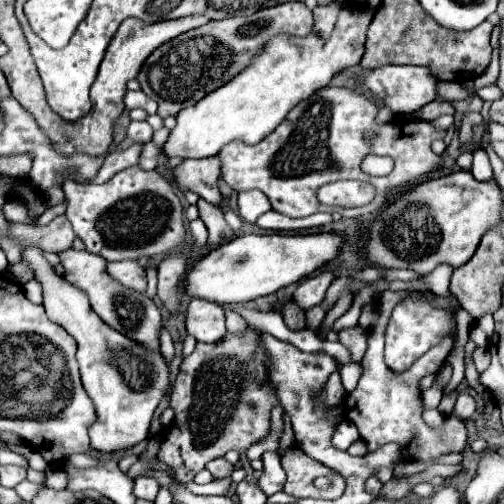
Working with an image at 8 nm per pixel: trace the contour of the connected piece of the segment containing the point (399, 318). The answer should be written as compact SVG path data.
M409 298L393 308L385 330L385 364L393 372L405 372L417 358L421 358L429 348L433 348L441 338L455 338L455 322L447 312L439 312L425 298Z

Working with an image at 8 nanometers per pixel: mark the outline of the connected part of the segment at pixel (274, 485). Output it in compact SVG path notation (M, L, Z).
M263 452L261 460L263 460L263 476L259 478L259 488L271 496L275 492L279 492L285 484L285 470L281 468L279 462L279 454L277 452Z

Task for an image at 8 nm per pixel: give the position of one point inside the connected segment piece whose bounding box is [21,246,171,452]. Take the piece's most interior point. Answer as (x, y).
(126, 381)

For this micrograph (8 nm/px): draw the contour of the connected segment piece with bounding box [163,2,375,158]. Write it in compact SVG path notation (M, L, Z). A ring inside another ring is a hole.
M331 2L329 6L315 6L313 16L315 26L311 34L305 38L291 34L273 36L231 82L181 110L177 114L177 126L163 146L165 154L207 158L215 156L231 140L241 138L247 144L257 144L285 120L295 104L309 98L319 88L325 88L343 70L357 66L365 52L365 36L375 10L341 6L335 18L335 2Z

